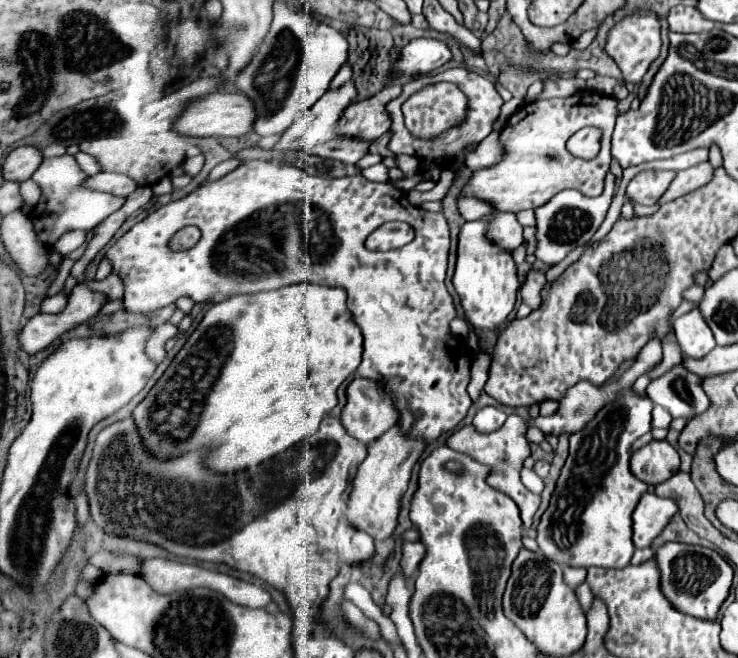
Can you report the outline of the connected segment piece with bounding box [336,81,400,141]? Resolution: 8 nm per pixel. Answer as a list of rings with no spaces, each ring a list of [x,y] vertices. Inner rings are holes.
[[[390,83],[382,91],[378,91],[374,97],[358,103],[350,103],[346,107],[346,113],[342,113],[338,121],[336,135],[342,137],[354,137],[362,141],[374,141],[382,133],[390,129],[388,113],[384,109],[384,103],[388,99],[394,99],[400,95],[400,83]]]

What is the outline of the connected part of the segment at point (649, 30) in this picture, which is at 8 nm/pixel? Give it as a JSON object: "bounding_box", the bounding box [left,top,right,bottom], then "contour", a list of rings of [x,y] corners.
{"bounding_box":[604,9,660,83],"contour":[[[640,9],[634,11],[632,15],[624,17],[620,23],[616,23],[606,37],[606,45],[604,51],[608,53],[608,57],[612,57],[616,61],[616,65],[622,69],[624,79],[632,81],[632,83],[640,83],[644,73],[648,71],[650,63],[660,55],[660,23],[658,23],[658,13],[652,9]]]}

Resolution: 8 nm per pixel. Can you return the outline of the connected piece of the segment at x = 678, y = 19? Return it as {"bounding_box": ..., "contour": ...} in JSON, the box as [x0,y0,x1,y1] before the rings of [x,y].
{"bounding_box":[668,5,716,33],"contour":[[[676,5],[670,15],[668,15],[670,31],[676,33],[702,33],[702,31],[712,31],[716,27],[714,21],[708,21],[696,7],[684,7]]]}

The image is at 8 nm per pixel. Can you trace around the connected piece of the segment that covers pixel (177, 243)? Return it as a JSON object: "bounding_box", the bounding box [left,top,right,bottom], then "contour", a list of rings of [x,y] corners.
{"bounding_box":[172,227,200,251],"contour":[[[184,227],[184,229],[180,229],[174,237],[172,237],[172,249],[176,249],[176,251],[182,251],[182,249],[190,249],[190,247],[194,247],[196,243],[198,243],[198,239],[200,239],[200,229],[198,227]]]}

